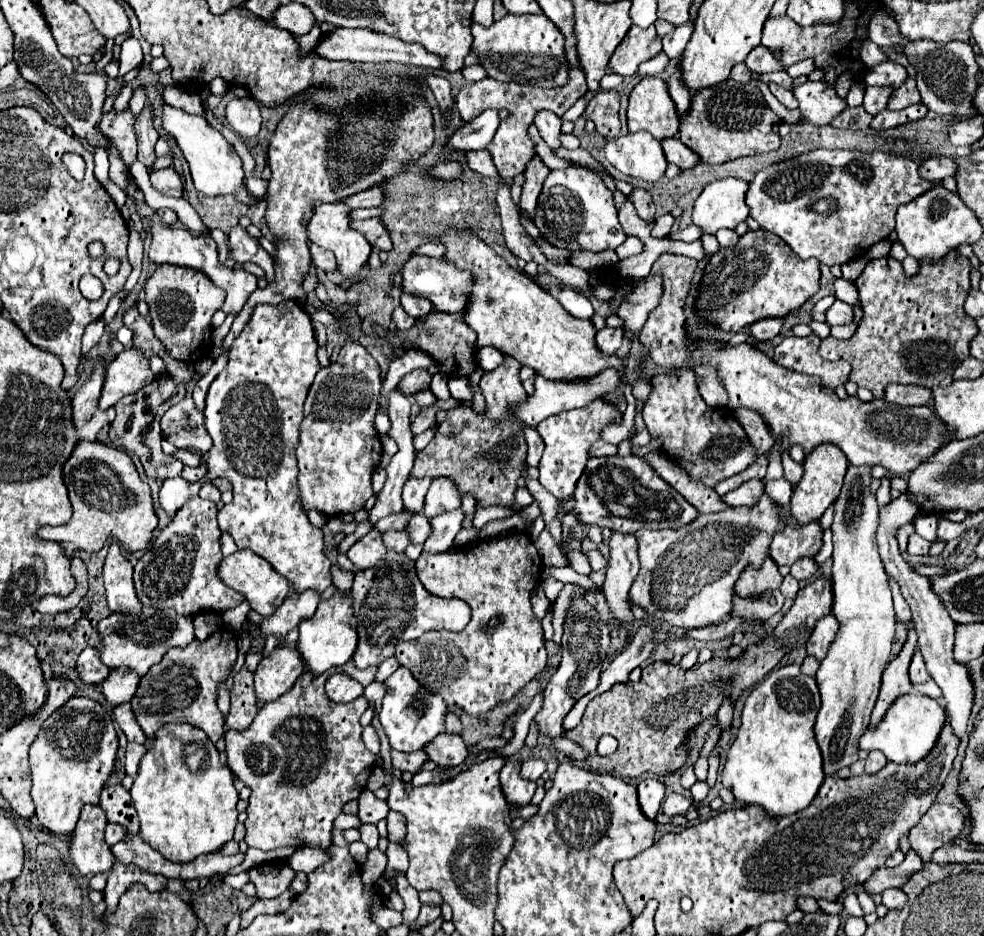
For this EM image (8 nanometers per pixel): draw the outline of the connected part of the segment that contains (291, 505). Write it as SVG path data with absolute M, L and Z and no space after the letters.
M293 298L279 304L257 304L253 308L251 320L245 324L241 334L235 338L229 350L229 362L225 370L211 382L205 406L205 428L213 438L213 448L207 456L207 474L199 482L183 482L179 476L165 480L159 490L159 504L173 518L183 504L195 496L203 484L213 482L215 478L225 478L233 484L233 502L225 504L218 511L217 521L220 530L229 532L235 538L239 548L251 548L261 554L279 574L283 574L295 588L295 592L315 590L323 592L331 586L331 560L323 550L323 532L309 524L307 514L303 512L297 500L297 432L303 420L303 402L307 392L319 372L317 362L317 340L311 316L305 306Z

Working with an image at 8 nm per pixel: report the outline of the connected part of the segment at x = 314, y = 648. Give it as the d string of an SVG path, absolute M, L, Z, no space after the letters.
M333 594L329 600L319 602L317 612L309 620L299 624L297 650L307 670L315 676L323 674L333 666L343 666L345 662L349 662L355 648L357 648L357 632L353 628L353 608L349 604L349 598Z

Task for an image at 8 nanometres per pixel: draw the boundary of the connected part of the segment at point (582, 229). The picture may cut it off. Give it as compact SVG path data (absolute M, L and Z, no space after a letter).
M567 166L563 170L549 172L535 208L535 226L553 246L569 248L573 252L601 252L605 248L617 248L627 238L617 220L613 192L585 166Z

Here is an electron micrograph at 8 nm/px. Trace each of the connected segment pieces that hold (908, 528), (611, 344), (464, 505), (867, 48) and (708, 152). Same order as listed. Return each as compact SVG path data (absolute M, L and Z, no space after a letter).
M911 522L911 524L903 525L897 531L899 549L902 553L907 550L907 540L909 540L909 536L911 536L911 534L915 534L915 524L913 524L913 522Z
M603 328L597 332L595 342L603 354L613 354L623 342L623 332L621 328Z
M467 494L462 497L461 508L465 513L465 519L463 521L462 527L469 528L472 526L472 521L475 513L475 498L471 494Z
M865 40L865 42L863 42L863 46L859 48L859 58L861 58L861 62L863 62L867 68L871 68L871 66L883 62L883 60L887 60L887 56L881 52L881 48L879 48L877 44L873 44L871 40Z
M725 80L713 88L705 88L693 96L689 116L681 118L679 138L707 164L725 164L743 156L773 152L779 148L781 118L767 106L761 90L749 84Z

